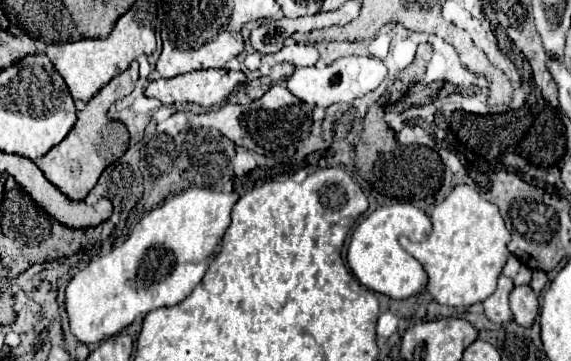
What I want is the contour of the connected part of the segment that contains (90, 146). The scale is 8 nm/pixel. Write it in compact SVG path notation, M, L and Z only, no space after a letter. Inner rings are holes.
M133 61L121 75L111 79L89 103L83 111L77 111L77 123L69 131L69 135L55 145L47 155L41 159L35 159L35 165L43 171L43 175L71 201L83 201L89 191L95 187L101 167L107 167L115 163L129 147L129 131L121 121L111 121L107 117L109 107L117 101L129 95L135 89L135 83L139 79L137 73L137 61Z

